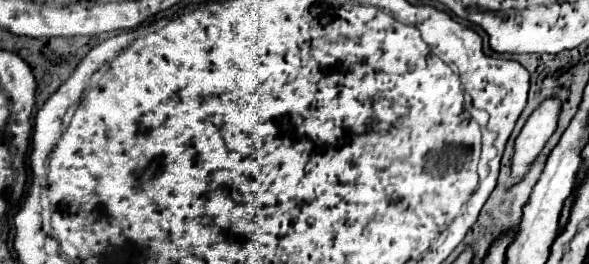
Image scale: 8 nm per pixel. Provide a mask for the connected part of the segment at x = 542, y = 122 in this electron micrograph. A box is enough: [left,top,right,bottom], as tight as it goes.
[510,98,560,186]

